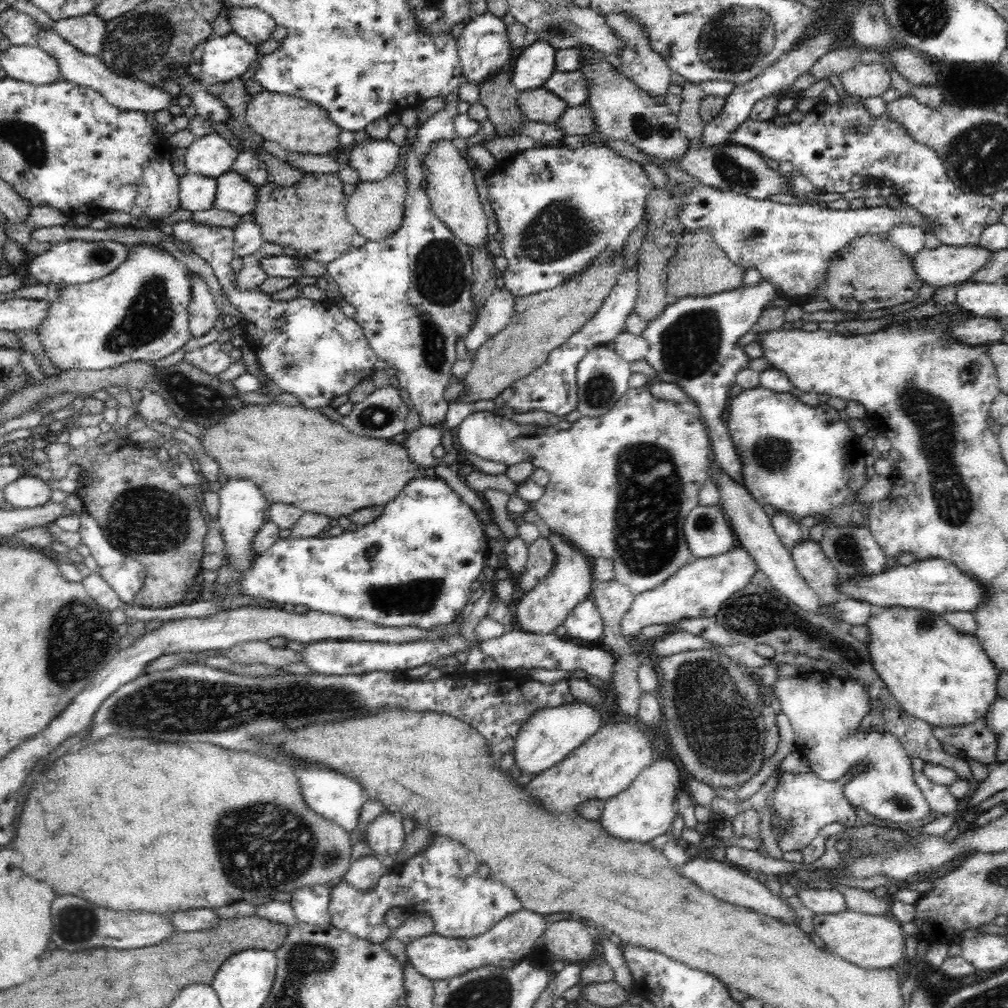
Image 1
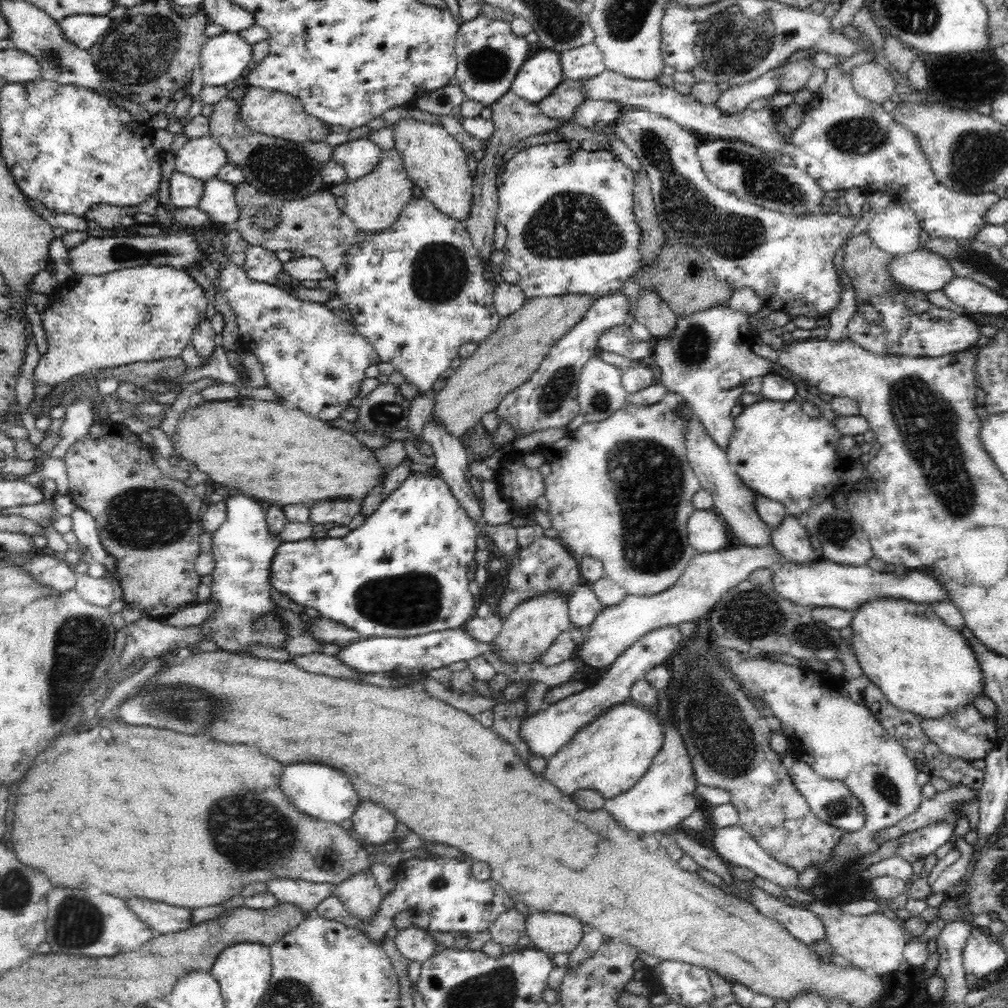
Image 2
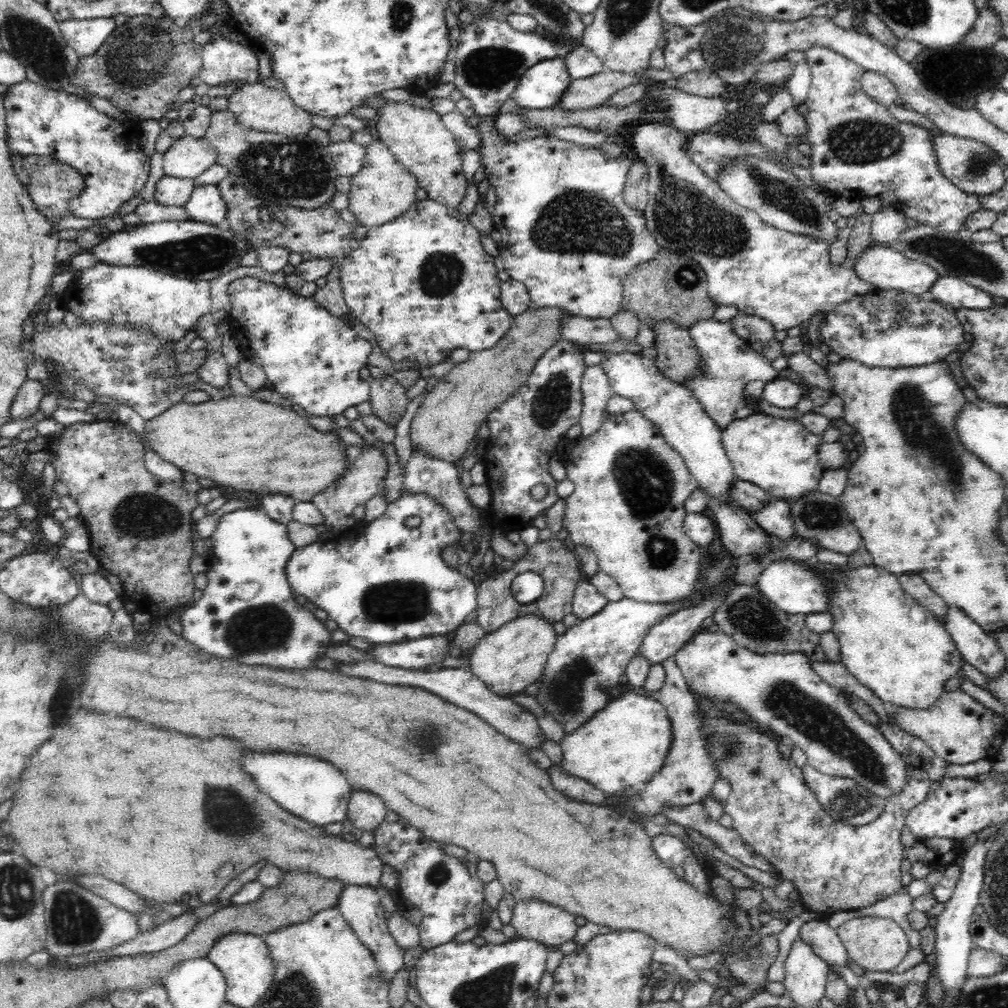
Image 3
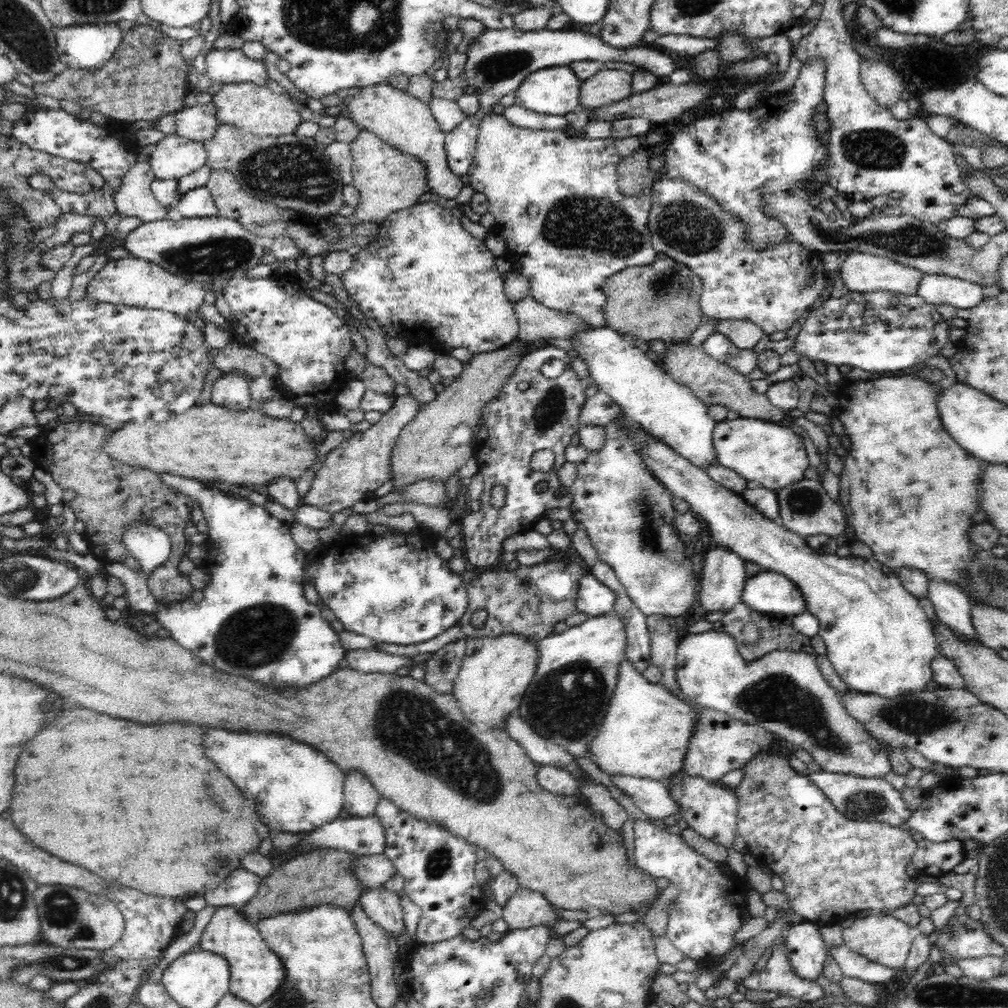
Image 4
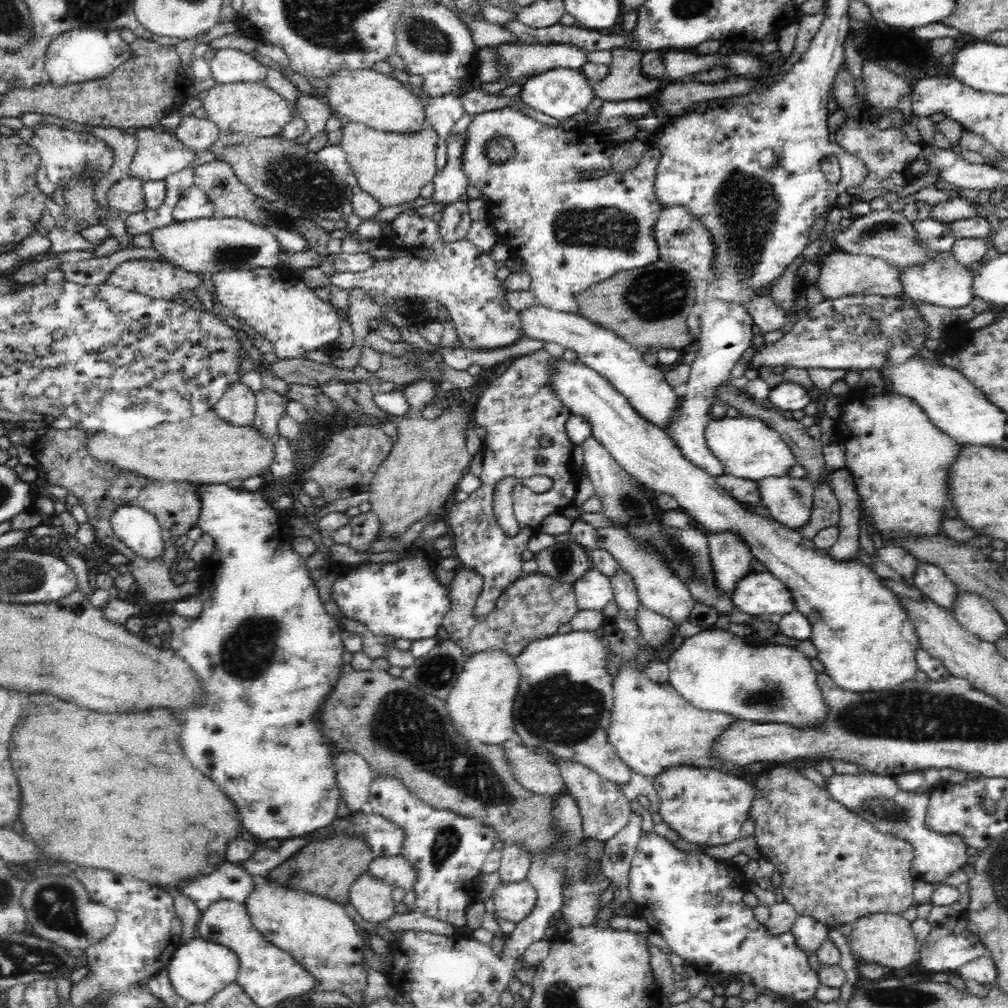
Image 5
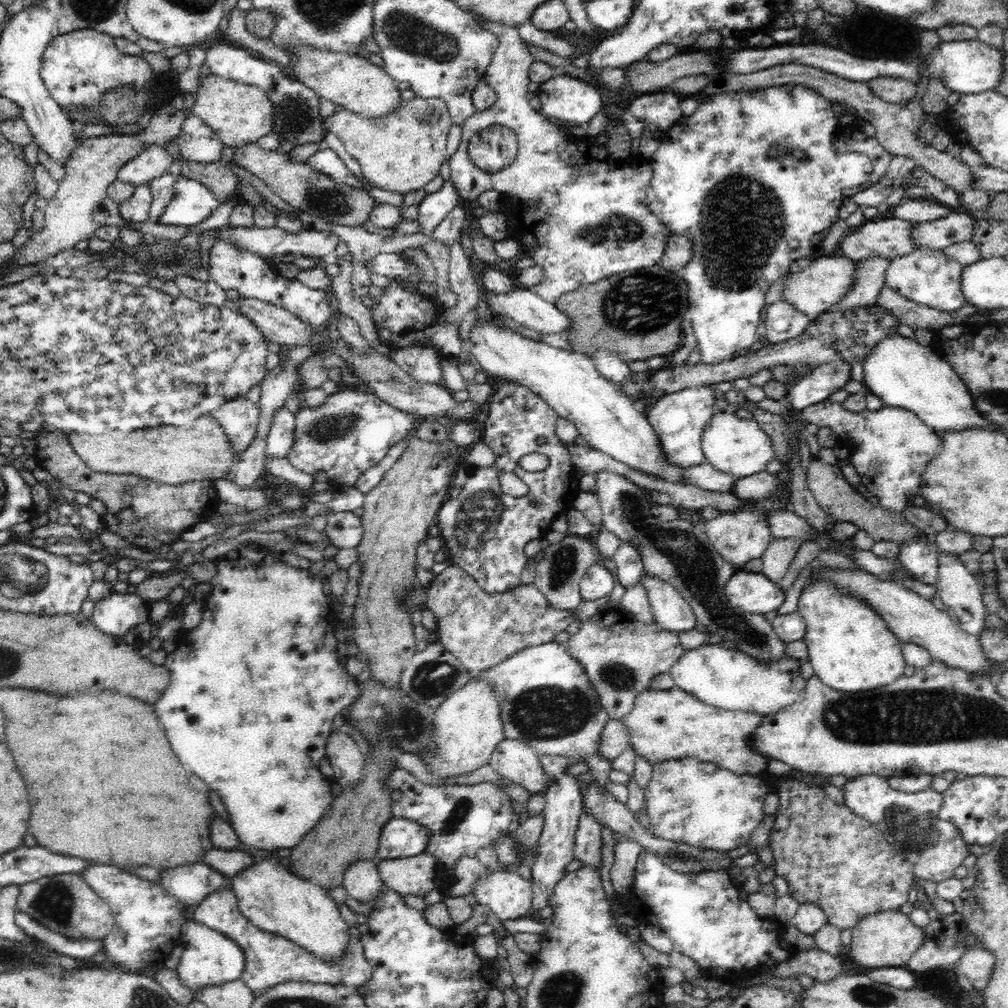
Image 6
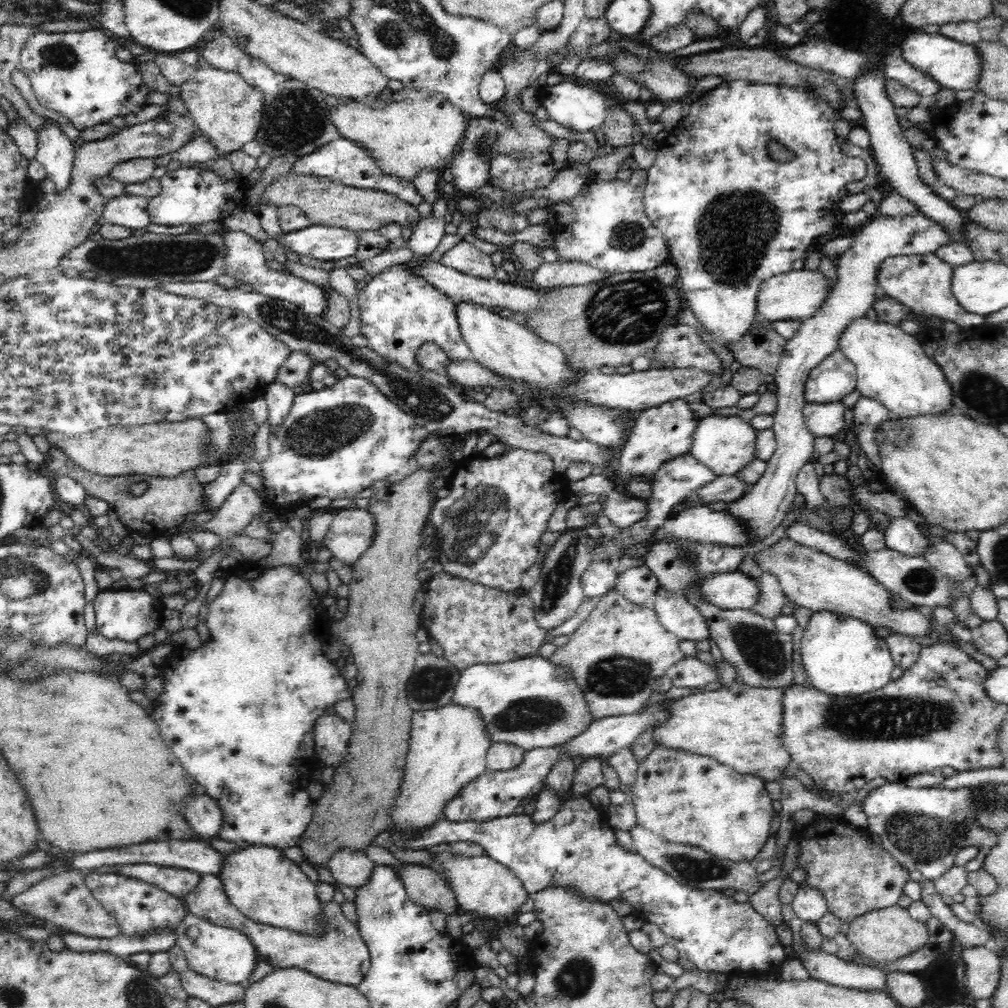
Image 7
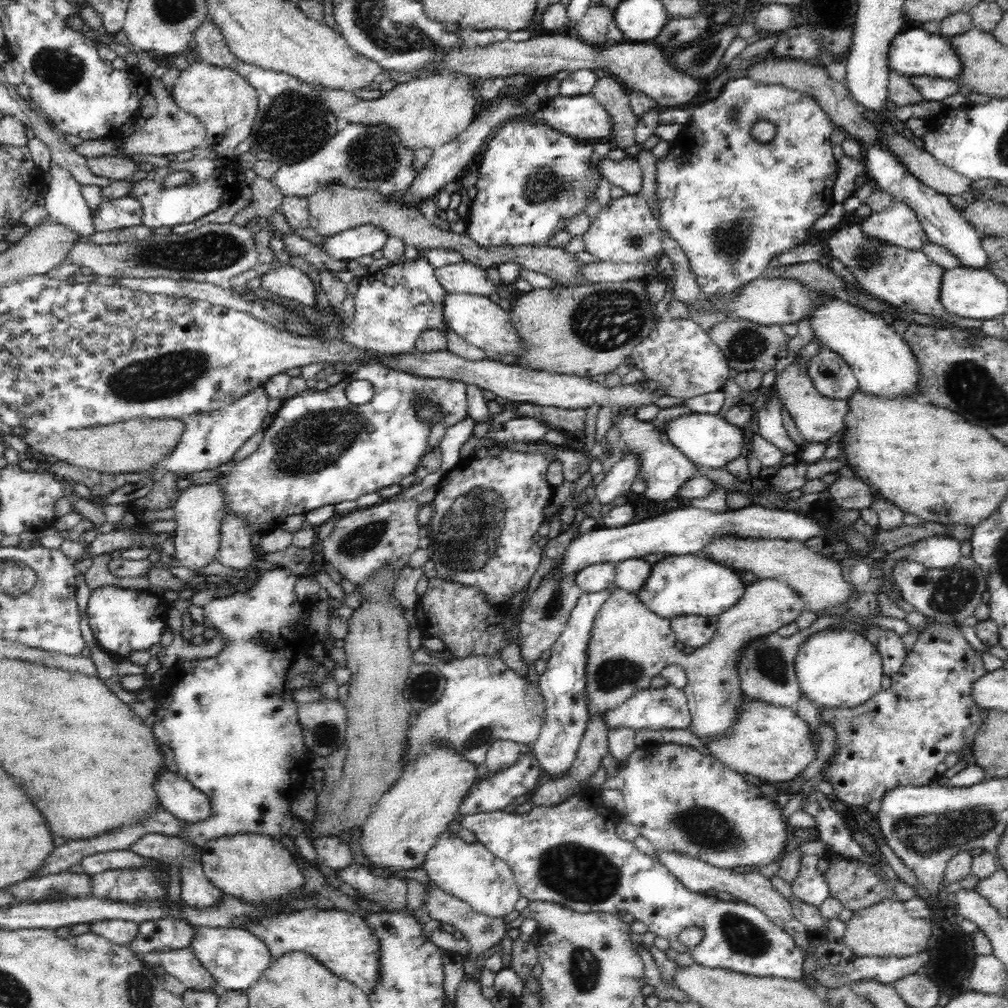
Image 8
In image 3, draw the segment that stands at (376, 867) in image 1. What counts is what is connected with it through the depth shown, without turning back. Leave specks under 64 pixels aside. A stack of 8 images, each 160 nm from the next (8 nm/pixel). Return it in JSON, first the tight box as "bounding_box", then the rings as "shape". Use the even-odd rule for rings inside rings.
{"bounding_box":[336,885,404,983],"shape":[[[346,885],[342,889],[336,908],[342,913],[345,921],[352,927],[364,946],[368,947],[376,959],[376,965],[380,969],[380,977],[391,983],[392,977],[404,962],[404,950],[398,945],[390,934],[386,924],[386,912],[380,905],[380,894],[374,887],[368,885]]]}

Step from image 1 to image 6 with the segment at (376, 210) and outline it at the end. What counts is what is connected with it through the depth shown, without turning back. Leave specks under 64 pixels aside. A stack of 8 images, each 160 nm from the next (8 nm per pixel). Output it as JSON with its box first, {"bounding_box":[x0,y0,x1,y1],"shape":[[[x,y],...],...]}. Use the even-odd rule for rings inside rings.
{"bounding_box":[326,98,453,195],"shape":[[[419,98],[403,102],[403,106],[393,114],[376,119],[366,119],[350,110],[334,112],[326,119],[328,133],[334,133],[344,145],[346,152],[358,160],[363,176],[372,187],[388,192],[406,195],[408,192],[424,189],[440,174],[441,164],[446,158],[446,139],[453,124],[449,109],[442,99]]]}

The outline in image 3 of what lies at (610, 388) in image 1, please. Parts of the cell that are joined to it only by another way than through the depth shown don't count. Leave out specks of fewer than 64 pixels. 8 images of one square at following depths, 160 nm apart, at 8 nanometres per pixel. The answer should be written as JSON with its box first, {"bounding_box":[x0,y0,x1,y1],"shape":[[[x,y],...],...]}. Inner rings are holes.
{"bounding_box":[579,365,613,437],"shape":[[[600,365],[584,368],[581,393],[583,394],[583,407],[579,423],[582,427],[582,436],[589,437],[596,433],[602,426],[602,422],[611,415],[606,411],[606,404],[613,392]]]}

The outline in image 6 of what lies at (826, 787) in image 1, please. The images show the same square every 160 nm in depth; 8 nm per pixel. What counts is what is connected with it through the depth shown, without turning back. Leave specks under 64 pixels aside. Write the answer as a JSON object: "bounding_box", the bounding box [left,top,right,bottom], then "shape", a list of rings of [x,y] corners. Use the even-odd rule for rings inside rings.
{"bounding_box":[841,775,969,883],"shape":[[[878,775],[848,779],[841,789],[845,806],[876,825],[886,835],[888,842],[912,864],[913,873],[918,878],[938,883],[954,877],[954,870],[961,865],[969,850],[957,827],[938,816],[942,808],[942,793],[930,788],[920,792],[900,792]]]}

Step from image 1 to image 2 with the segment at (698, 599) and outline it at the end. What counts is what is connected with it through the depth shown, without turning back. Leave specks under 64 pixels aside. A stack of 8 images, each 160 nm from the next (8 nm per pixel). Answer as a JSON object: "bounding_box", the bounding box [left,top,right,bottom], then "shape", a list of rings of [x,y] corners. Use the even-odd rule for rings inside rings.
{"bounding_box":[578,546,782,668],"shape":[[[738,546],[730,550],[696,554],[676,584],[670,590],[654,596],[627,595],[620,604],[602,608],[600,614],[590,624],[584,644],[578,648],[578,660],[584,666],[608,668],[614,665],[635,642],[651,630],[696,621],[710,614],[726,592],[748,580],[748,576],[759,569],[771,569],[774,564],[782,564],[782,555],[771,546]]]}

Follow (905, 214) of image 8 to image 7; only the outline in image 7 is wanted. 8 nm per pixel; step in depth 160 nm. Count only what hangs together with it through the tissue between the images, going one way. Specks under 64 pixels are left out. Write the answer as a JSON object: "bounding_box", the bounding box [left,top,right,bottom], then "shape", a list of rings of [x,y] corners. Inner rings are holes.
{"bounding_box":[726,215,950,542],"shape":[[[900,215],[892,218],[891,216],[872,216],[864,226],[858,228],[852,235],[854,240],[850,242],[850,248],[835,258],[837,265],[837,283],[833,286],[828,298],[822,303],[822,306],[814,313],[812,318],[801,321],[801,328],[798,333],[791,338],[785,346],[785,352],[782,354],[778,370],[775,374],[776,385],[775,394],[777,396],[777,408],[773,415],[772,430],[775,434],[776,448],[774,454],[767,462],[765,473],[758,479],[758,482],[749,489],[749,491],[737,501],[726,503],[726,511],[733,514],[736,518],[745,519],[753,528],[753,534],[756,541],[760,542],[778,528],[784,521],[788,510],[792,508],[794,496],[796,496],[796,474],[798,470],[812,462],[814,452],[814,435],[806,427],[804,422],[804,413],[802,410],[806,399],[804,396],[805,384],[810,371],[818,366],[823,359],[832,354],[832,351],[838,349],[838,336],[847,328],[847,324],[853,322],[856,318],[862,318],[866,312],[873,308],[876,296],[879,294],[878,281],[875,280],[875,272],[878,271],[882,260],[890,256],[902,256],[912,254],[930,254],[936,252],[940,246],[950,244],[950,233],[942,229],[942,225],[934,223],[930,219],[920,215]]]}

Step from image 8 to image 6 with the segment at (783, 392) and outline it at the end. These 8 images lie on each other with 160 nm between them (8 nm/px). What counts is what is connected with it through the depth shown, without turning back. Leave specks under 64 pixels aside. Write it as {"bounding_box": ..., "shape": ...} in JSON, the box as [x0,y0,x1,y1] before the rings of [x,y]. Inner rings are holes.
{"bounding_box":[801,399,938,513],"shape":[[[826,399],[803,408],[801,418],[819,428],[829,427],[842,438],[850,438],[847,460],[858,471],[869,494],[878,498],[884,510],[900,513],[904,508],[917,504],[916,498],[920,496],[918,482],[922,482],[926,462],[934,458],[932,452],[938,450],[938,432],[926,426],[916,414],[886,404],[875,411],[865,409],[856,413],[842,407],[842,403]]]}

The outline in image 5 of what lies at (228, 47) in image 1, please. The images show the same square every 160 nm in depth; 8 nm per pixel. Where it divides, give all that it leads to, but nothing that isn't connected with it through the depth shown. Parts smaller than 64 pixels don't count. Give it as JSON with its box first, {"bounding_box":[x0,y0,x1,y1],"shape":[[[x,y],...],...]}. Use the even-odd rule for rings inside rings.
{"bounding_box":[209,49,268,85],"shape":[[[239,49],[218,50],[209,61],[214,82],[218,85],[250,82],[262,83],[266,80],[268,66],[262,66],[251,54]]]}

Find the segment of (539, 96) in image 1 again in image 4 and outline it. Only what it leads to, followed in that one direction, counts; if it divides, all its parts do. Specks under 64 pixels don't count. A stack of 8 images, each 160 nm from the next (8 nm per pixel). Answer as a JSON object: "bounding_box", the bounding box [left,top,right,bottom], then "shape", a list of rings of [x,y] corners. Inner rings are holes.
{"bounding_box":[580,70,633,109],"shape":[[[600,70],[592,78],[582,81],[580,108],[598,109],[606,104],[614,104],[613,102],[632,96],[632,78],[633,74],[622,70]]]}

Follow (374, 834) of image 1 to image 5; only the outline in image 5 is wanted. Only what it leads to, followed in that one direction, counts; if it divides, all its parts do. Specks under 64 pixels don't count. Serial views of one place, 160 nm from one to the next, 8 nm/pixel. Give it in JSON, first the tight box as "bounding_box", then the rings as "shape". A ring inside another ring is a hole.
{"bounding_box":[334,750,374,812],"shape":[[[352,750],[338,751],[334,758],[337,785],[344,804],[351,812],[368,810],[370,783],[374,778],[374,769],[367,760]]]}

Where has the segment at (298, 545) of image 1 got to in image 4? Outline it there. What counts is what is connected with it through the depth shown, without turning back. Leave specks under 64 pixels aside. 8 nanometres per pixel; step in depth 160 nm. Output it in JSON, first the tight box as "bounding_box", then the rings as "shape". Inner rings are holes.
{"bounding_box":[306,529,469,646],"shape":[[[393,529],[382,535],[341,537],[337,543],[324,546],[312,562],[306,560],[306,580],[314,584],[324,608],[334,612],[344,631],[366,636],[378,643],[406,646],[428,642],[456,625],[469,606],[467,583],[450,570],[446,560],[430,549],[433,538],[424,533],[411,534]]]}

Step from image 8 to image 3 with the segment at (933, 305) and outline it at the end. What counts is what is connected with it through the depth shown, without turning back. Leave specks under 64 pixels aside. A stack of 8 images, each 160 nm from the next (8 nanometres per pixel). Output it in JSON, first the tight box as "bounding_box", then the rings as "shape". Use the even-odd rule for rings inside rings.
{"bounding_box":[928,276,994,310],"shape":[[[939,276],[928,291],[930,291],[934,300],[946,302],[955,309],[988,310],[994,304],[990,293],[972,286],[961,278],[951,276]]]}

